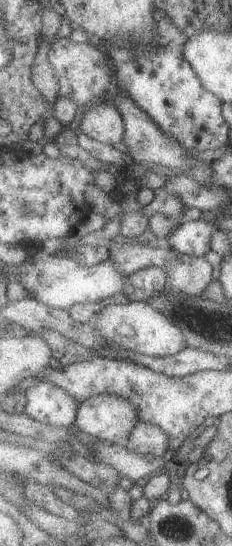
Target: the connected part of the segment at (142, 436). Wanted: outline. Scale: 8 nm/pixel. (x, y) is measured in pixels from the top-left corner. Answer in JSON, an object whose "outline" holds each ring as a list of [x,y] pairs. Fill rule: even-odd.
{"outline":[[[140,421],[134,428],[134,432],[130,434],[127,447],[138,454],[152,453],[156,457],[162,458],[168,454],[170,442],[172,442],[172,438],[164,428]]]}

